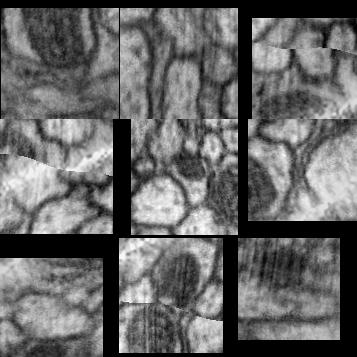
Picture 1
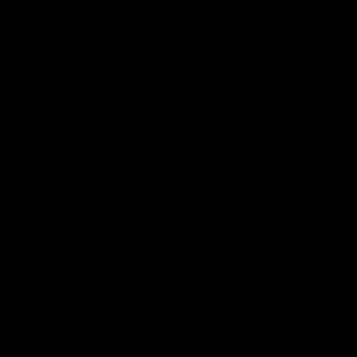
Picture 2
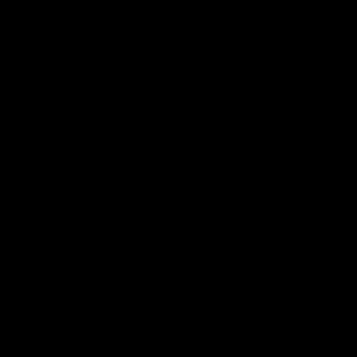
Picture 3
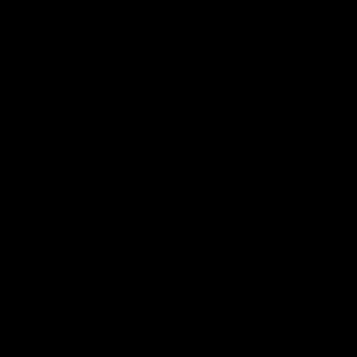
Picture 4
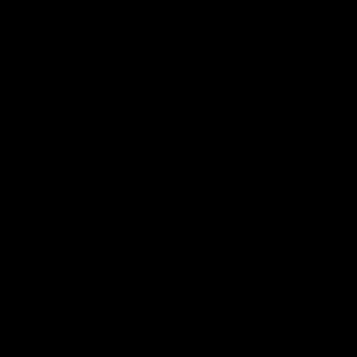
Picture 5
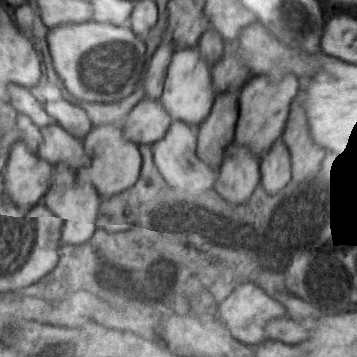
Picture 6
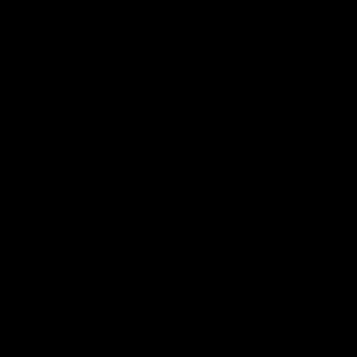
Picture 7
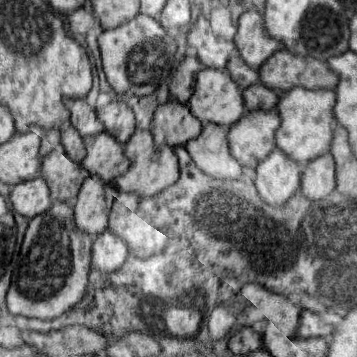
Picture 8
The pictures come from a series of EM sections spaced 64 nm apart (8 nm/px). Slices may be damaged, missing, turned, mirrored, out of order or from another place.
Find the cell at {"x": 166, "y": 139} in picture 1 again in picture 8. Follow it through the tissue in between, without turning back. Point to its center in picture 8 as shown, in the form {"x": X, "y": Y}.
{"x": 213, "y": 52}

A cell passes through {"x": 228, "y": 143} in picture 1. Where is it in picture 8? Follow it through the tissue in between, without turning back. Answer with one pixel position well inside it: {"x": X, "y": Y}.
{"x": 152, "y": 1}

